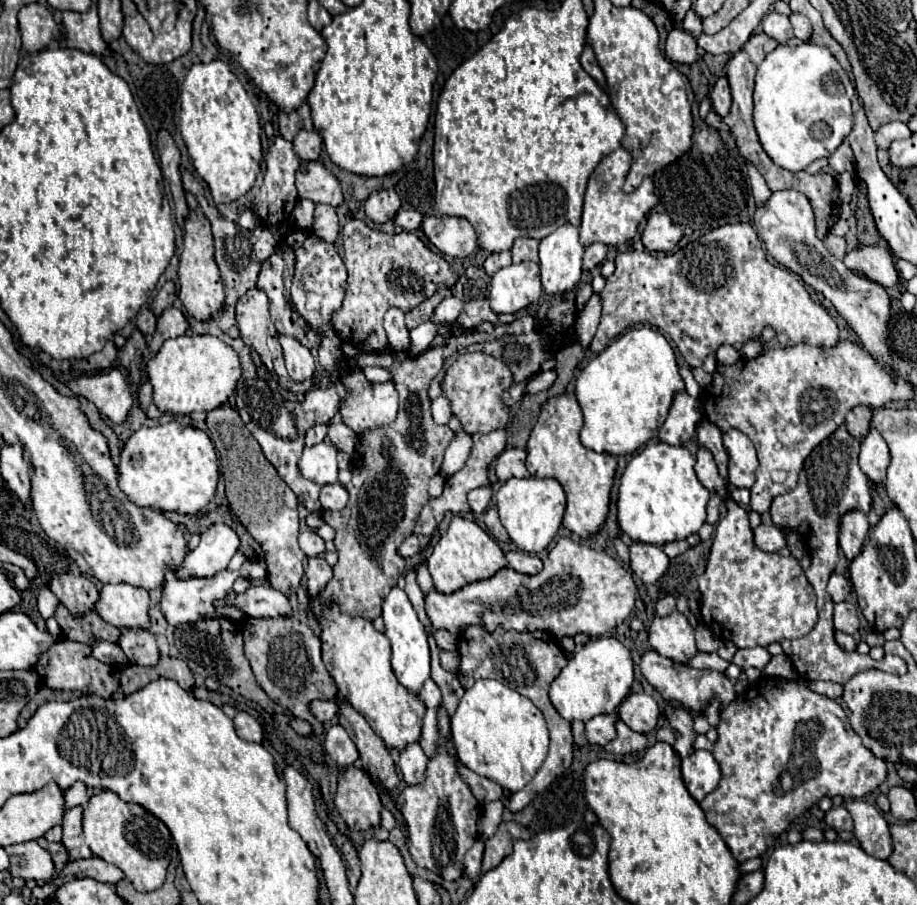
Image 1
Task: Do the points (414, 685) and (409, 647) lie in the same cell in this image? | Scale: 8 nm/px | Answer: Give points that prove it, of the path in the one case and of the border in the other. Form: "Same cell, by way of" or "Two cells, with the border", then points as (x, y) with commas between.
Same cell, by way of (418, 665)

